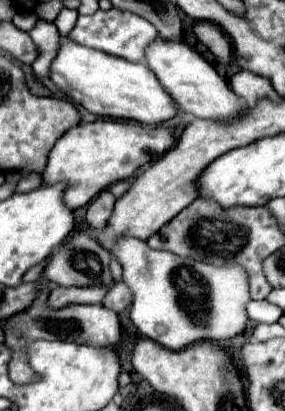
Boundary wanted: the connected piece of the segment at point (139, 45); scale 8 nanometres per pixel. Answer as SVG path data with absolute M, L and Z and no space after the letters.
M99 9L97 13L87 15L87 17L79 15L77 25L71 29L71 33L67 37L79 45L99 49L109 55L123 57L127 61L143 61L145 47L149 47L151 41L155 41L155 37L159 39L159 33L149 21L145 21L143 17L135 17L135 13L123 13L119 9L109 9L109 11Z

